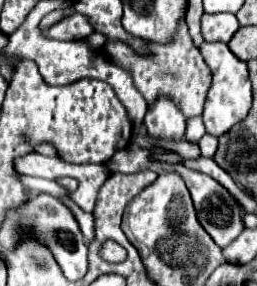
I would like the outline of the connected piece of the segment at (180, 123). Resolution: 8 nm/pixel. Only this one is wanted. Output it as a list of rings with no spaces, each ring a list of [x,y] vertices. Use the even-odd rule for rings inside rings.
[[[158,97],[154,103],[148,105],[144,125],[152,137],[162,139],[182,139],[186,131],[186,119],[182,111],[178,111],[176,103],[168,97]]]

